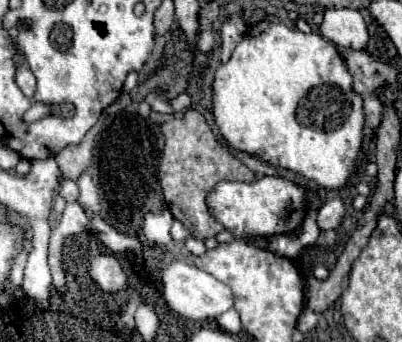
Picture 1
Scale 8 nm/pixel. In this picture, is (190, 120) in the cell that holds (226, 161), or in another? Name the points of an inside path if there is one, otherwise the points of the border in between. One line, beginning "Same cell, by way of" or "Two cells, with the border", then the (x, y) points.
Same cell, by way of (196, 146)

